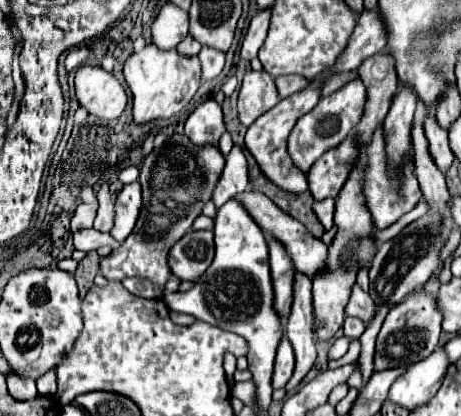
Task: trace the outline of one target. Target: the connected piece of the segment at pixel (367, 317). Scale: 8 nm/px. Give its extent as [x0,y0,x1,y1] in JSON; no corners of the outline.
[347,284,377,324]

